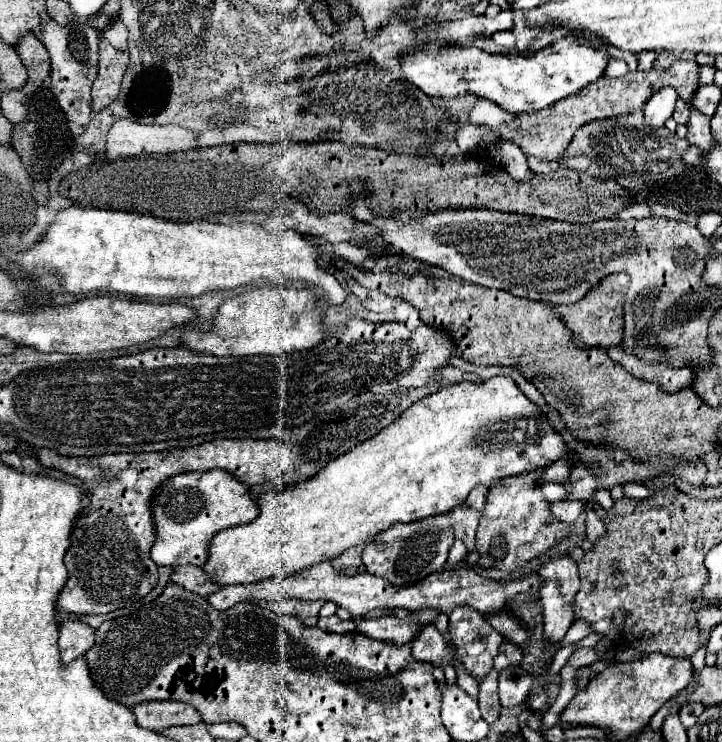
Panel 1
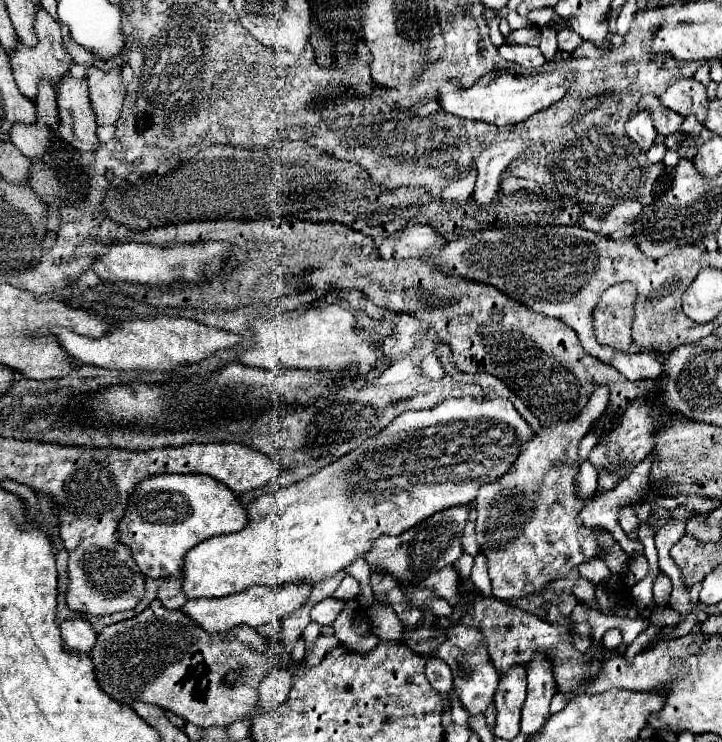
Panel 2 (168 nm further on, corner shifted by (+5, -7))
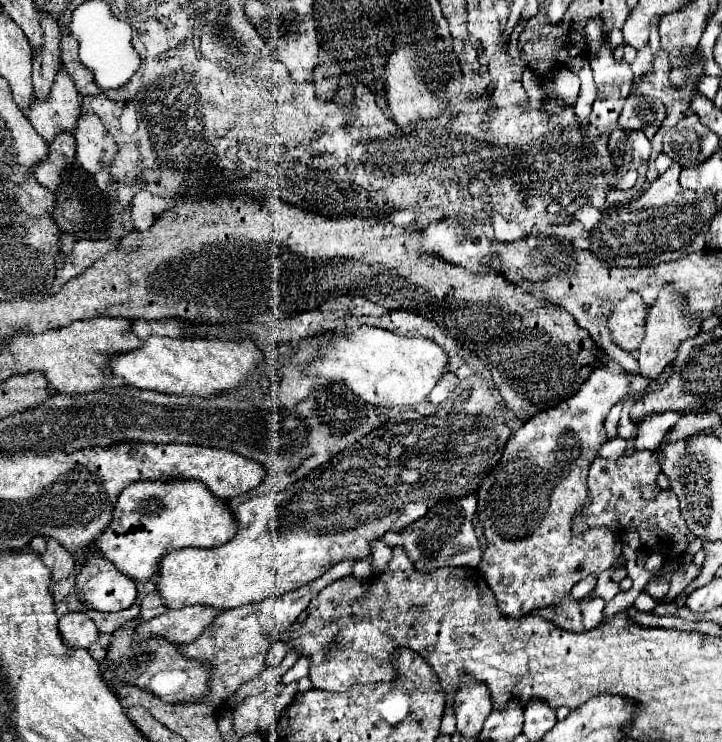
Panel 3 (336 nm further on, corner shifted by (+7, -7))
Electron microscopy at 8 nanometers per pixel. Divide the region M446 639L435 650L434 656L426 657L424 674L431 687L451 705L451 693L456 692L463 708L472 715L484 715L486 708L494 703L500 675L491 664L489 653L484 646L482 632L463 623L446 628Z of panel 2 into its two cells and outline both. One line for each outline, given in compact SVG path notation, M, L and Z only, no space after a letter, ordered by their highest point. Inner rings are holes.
M463 623L446 628L446 639L435 650L434 657L445 661L454 676L454 691L463 708L472 715L484 715L486 708L494 703L500 675L491 664L489 653L484 646L482 632Z
M434 656L426 657L424 674L426 674L431 687L440 692L440 695L445 696L445 700L451 705L453 702L451 693L454 689L454 676L447 663Z

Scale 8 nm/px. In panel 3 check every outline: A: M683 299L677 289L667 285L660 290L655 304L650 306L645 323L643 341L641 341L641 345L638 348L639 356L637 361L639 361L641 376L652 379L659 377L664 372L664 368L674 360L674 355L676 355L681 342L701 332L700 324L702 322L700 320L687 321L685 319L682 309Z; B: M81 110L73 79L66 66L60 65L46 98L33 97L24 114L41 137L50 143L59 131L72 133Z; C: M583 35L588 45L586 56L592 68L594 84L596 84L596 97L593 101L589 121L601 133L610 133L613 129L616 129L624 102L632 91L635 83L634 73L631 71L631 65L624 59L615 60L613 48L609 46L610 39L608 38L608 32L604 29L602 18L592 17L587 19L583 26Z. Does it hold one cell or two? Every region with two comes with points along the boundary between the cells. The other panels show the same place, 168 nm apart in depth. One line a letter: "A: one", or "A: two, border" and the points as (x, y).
A: one
B: one
C: one

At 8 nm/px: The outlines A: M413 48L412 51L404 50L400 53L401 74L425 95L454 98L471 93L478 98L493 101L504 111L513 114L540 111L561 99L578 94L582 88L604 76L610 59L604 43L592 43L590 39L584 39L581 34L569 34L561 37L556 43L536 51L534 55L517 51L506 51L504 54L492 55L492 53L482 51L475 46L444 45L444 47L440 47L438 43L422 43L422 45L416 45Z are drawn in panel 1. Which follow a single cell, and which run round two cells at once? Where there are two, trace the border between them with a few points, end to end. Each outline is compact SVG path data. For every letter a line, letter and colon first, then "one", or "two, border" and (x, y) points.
A: one

